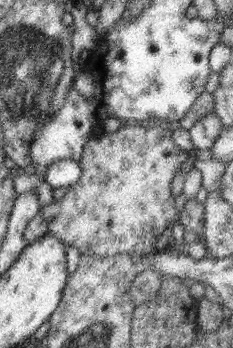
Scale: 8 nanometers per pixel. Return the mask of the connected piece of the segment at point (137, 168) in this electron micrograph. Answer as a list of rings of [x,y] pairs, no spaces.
[[[133,123],[130,126],[121,126],[117,131],[113,133],[98,133],[94,135],[92,139],[84,146],[79,161],[79,165],[82,171],[82,176],[79,180],[73,185],[68,187],[66,194],[63,198],[59,200],[54,200],[52,203],[41,206],[40,213],[42,217],[46,220],[46,225],[48,228],[49,234],[53,235],[55,238],[58,238],[63,244],[75,246],[79,251],[81,256],[96,256],[97,258],[105,258],[106,256],[115,256],[116,254],[149,254],[153,252],[162,252],[163,248],[168,248],[171,245],[169,238],[169,232],[175,224],[181,223],[186,232],[195,233],[196,236],[202,238],[202,231],[204,230],[204,205],[199,203],[197,199],[187,199],[183,209],[179,211],[175,207],[174,203],[174,194],[171,191],[170,184],[175,177],[175,174],[180,170],[180,167],[183,163],[186,162],[188,158],[188,153],[182,150],[180,147],[175,145],[175,142],[171,138],[172,135],[172,126],[154,126],[149,123]]]

